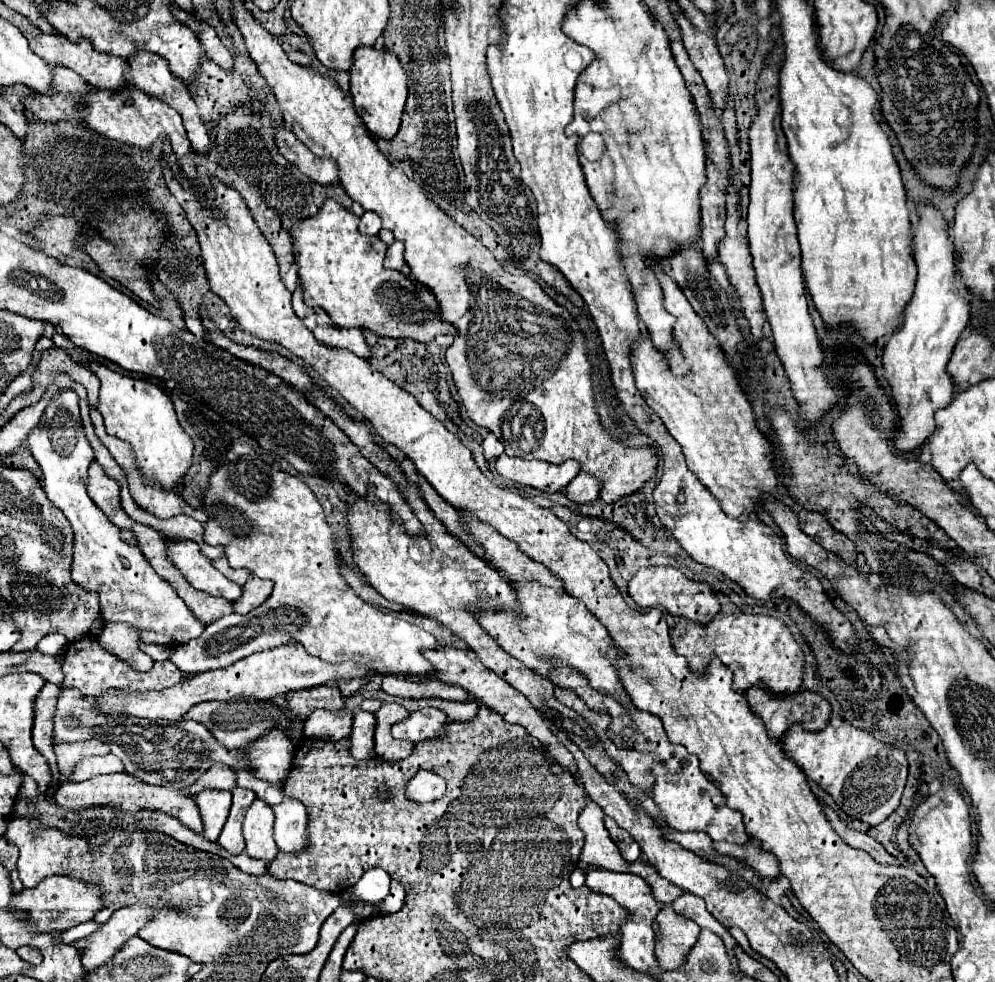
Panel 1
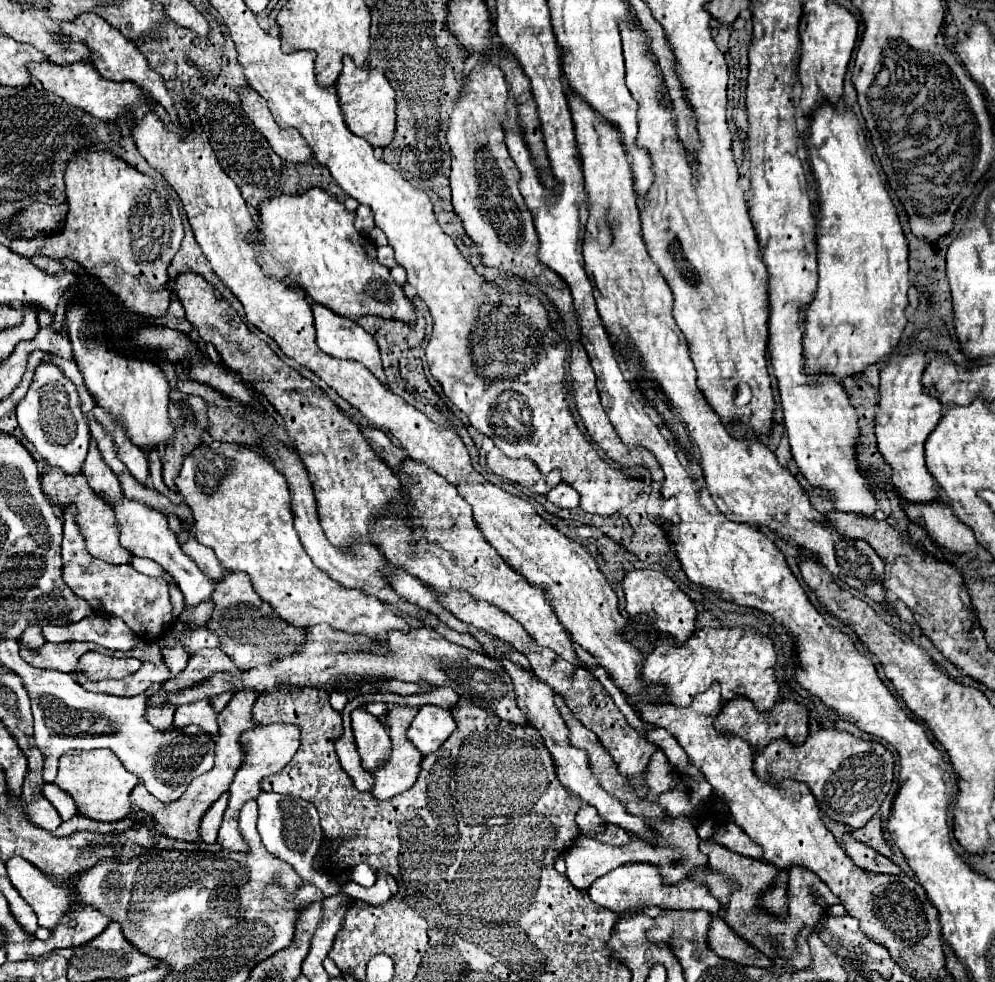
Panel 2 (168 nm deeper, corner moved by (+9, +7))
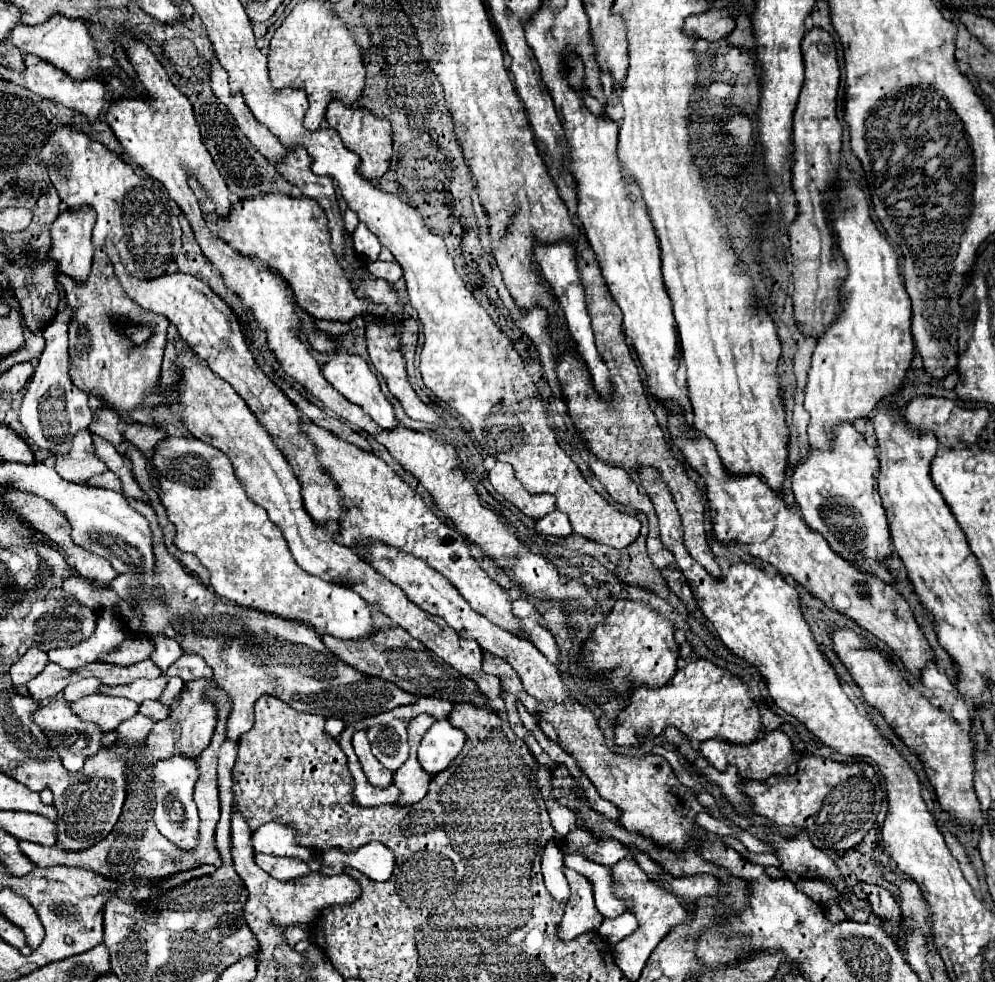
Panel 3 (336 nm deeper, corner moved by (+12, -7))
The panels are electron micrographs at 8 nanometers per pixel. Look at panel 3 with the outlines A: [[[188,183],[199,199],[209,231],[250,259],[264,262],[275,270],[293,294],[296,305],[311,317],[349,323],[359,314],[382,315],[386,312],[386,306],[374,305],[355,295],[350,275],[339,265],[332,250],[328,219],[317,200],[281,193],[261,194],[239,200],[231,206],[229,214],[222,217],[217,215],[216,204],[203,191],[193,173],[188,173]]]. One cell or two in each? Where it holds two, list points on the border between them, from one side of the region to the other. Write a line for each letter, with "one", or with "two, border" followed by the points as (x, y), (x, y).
A: one

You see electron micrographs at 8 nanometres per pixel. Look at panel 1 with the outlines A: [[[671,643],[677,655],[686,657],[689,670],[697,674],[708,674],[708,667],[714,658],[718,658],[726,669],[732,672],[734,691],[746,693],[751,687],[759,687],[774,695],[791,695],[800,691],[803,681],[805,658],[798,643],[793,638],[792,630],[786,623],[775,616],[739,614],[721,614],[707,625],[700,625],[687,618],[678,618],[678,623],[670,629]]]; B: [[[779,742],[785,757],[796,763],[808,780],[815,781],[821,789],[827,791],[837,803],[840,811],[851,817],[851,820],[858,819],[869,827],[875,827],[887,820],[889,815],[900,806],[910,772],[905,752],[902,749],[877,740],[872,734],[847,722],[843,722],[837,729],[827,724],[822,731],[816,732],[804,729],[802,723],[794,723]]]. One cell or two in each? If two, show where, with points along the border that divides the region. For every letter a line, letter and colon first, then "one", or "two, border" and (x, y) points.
A: one
B: one

